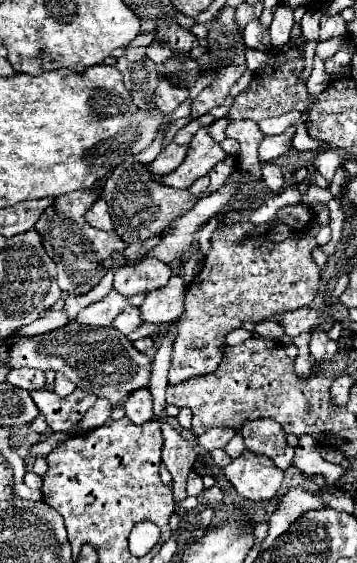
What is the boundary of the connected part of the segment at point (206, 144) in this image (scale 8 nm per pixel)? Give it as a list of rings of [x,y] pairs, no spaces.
[[[200,128],[190,142],[184,162],[174,172],[162,176],[162,184],[170,188],[186,190],[190,188],[190,184],[194,184],[194,180],[206,176],[210,168],[224,158],[226,158],[226,152],[220,148],[220,144],[212,140],[212,136],[208,134],[208,128]]]

